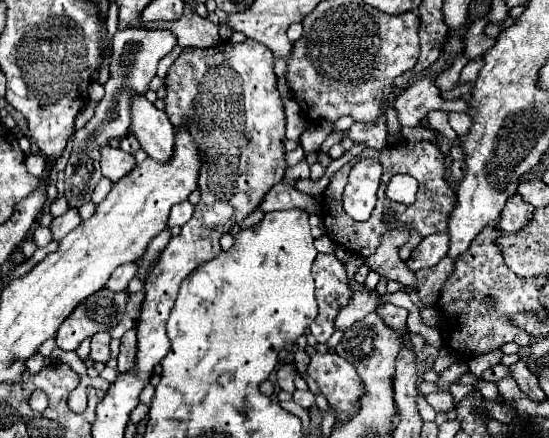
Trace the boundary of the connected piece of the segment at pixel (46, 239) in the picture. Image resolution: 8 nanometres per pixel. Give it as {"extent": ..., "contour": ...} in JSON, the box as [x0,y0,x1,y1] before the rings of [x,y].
{"extent":[33,226,53,248],"contour":[[[37,226],[37,228],[33,230],[33,242],[35,242],[37,248],[45,248],[51,240],[53,240],[53,234],[51,234],[49,228],[45,228],[45,226]]]}

